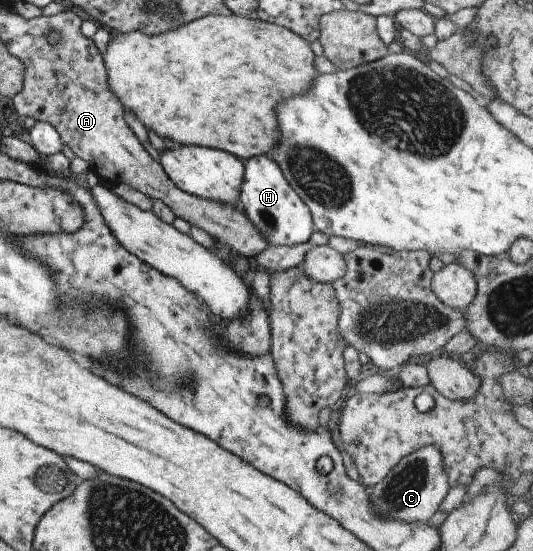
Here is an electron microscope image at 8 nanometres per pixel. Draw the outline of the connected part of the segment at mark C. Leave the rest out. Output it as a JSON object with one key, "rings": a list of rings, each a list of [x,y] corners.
{"rings":[[[429,445],[403,457],[377,484],[367,488],[373,512],[383,520],[395,520],[413,524],[427,522],[439,509],[439,504],[448,493],[449,483],[441,468],[441,453],[436,446]]]}

